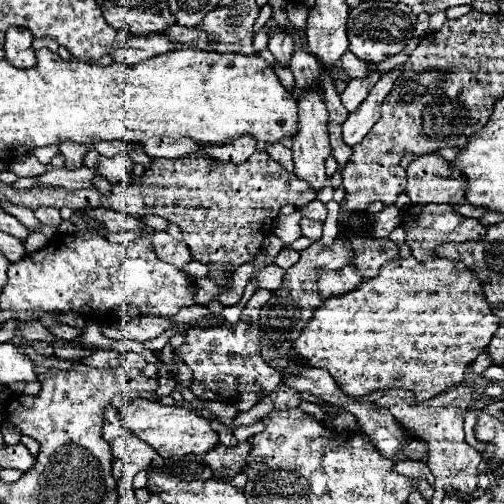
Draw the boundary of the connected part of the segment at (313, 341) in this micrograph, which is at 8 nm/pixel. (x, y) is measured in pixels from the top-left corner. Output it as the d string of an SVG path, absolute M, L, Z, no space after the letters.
M413 256L411 258L398 259L386 262L381 266L377 278L371 278L371 280L365 280L361 284L359 290L353 290L345 296L337 296L337 298L329 298L325 300L325 304L321 308L315 310L315 316L311 318L311 322L307 324L307 328L301 332L299 340L295 342L295 350L307 360L309 366L313 368L323 368L327 370L335 382L339 384L339 388L347 394L347 396L365 396L365 394L371 394L375 390L385 390L385 388L405 388L405 390L411 390L415 392L415 398L417 398L417 404L457 386L463 382L463 376L465 376L465 370L469 364L475 362L475 358L489 346L493 334L497 332L499 328L499 318L491 312L491 308L487 306L485 302L485 294L483 294L483 286L481 286L481 278L477 278L477 274L473 274L473 270L469 270L463 262L453 262L453 260L427 260L427 262L417 262Z

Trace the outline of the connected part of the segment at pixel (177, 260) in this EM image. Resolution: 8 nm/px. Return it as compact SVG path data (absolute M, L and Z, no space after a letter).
M155 232L149 236L153 246L155 246L155 254L163 260L163 262L169 262L177 268L183 268L185 264L189 264L193 258L189 254L189 248L187 244L183 242L175 242L171 234L167 232Z

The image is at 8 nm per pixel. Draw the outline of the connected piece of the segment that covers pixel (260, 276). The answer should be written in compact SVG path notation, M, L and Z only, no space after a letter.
M267 266L259 271L256 271L251 280L257 282L257 288L259 290L271 290L275 292L279 286L281 286L281 280L283 280L283 268L279 266Z

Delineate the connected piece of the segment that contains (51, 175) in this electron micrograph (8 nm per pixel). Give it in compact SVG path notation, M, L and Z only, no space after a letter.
M59 168L59 170L47 170L45 174L39 176L37 184L39 186L61 186L67 190L77 190L77 188L91 188L91 178L97 176L97 172L93 168L77 168L77 170L67 170L67 168Z

